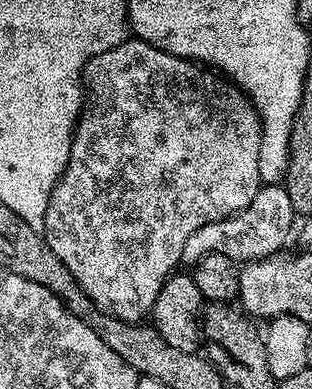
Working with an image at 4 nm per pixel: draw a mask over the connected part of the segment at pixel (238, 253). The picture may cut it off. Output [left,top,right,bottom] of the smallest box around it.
[182,185,296,265]

